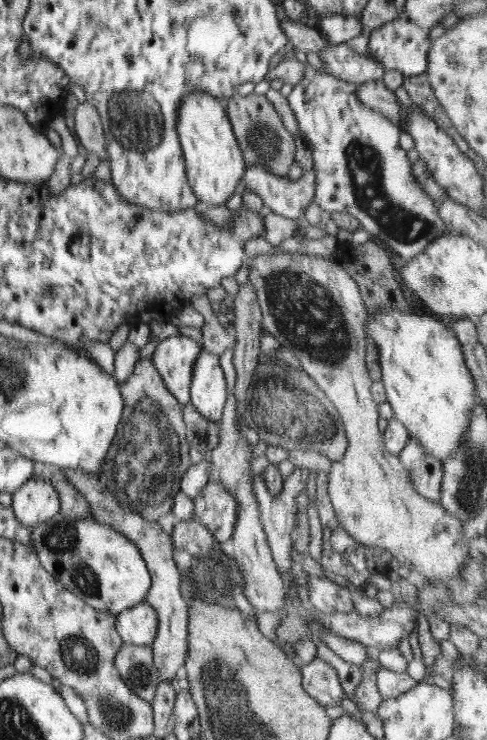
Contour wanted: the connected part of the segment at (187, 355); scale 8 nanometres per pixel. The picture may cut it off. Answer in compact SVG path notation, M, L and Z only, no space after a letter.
M180 335L162 340L154 351L152 364L181 406L190 400L192 368L202 348L196 340Z

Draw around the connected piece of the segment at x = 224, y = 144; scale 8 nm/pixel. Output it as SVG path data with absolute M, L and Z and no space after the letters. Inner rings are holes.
M206 91L185 94L179 107L177 131L185 156L188 184L196 198L210 206L226 205L237 187L242 185L246 164L224 104Z

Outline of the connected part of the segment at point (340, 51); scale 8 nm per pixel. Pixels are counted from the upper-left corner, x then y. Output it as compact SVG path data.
M328 42L329 45L324 47L318 52L321 62L325 64L327 72L334 75L336 78L348 81L349 83L362 84L364 81L382 81L385 68L374 60L369 54L363 55L357 53L346 43L333 44Z

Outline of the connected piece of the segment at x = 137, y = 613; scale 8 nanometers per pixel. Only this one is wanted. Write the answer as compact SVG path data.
M146 602L134 605L117 614L115 627L124 643L151 646L159 627L157 610Z

